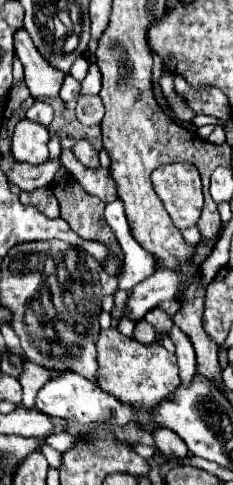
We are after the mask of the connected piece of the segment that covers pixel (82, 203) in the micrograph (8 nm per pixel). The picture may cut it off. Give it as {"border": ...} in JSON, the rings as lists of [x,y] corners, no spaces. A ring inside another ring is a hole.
{"border":[[[71,179],[71,185],[63,185],[63,189],[53,191],[61,205],[61,217],[71,225],[71,229],[75,229],[75,233],[83,239],[107,241],[109,245],[115,245],[115,249],[119,247],[113,231],[103,219],[105,203],[101,199],[85,193],[75,179]]]}

